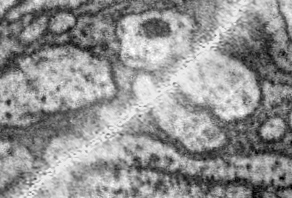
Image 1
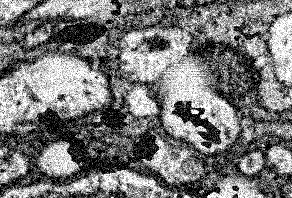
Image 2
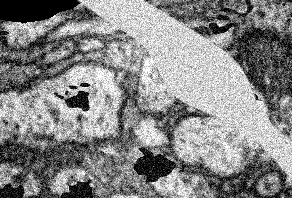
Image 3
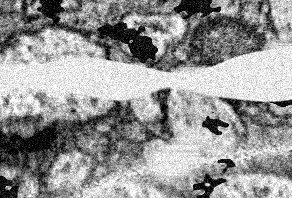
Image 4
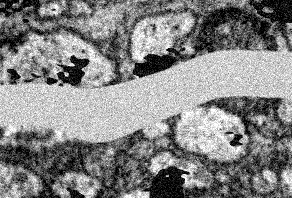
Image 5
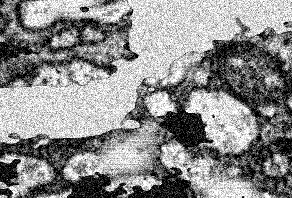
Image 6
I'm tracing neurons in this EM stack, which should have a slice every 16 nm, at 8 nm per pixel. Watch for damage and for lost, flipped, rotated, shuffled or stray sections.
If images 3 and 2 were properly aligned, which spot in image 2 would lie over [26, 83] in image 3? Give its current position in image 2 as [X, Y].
[8, 65]

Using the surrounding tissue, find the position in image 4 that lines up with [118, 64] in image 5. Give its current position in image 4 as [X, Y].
[107, 51]

